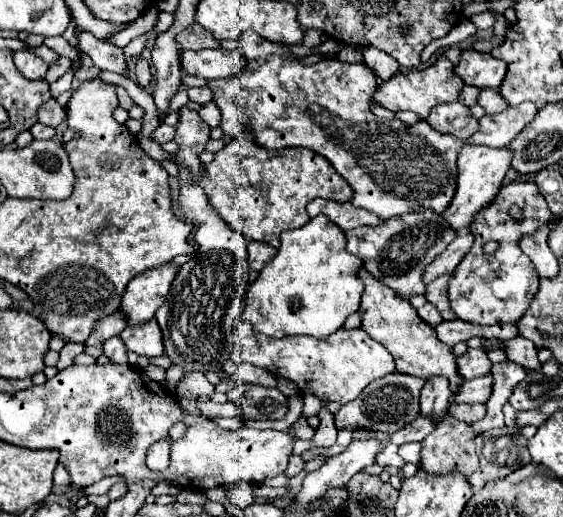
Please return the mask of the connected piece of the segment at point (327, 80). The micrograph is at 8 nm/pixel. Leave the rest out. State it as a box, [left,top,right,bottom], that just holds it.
[208,31,538,221]

